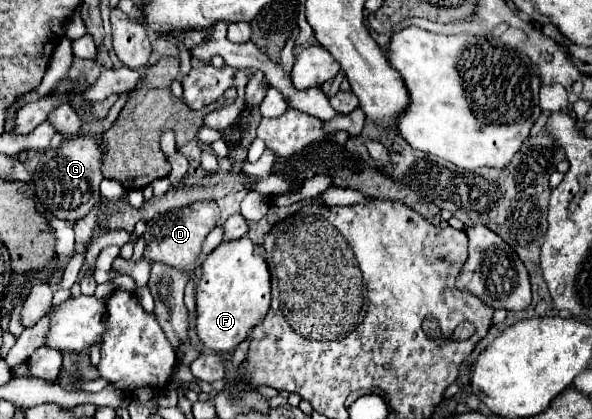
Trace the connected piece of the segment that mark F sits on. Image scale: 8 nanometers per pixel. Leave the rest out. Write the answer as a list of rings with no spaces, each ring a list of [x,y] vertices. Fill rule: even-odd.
[[[248,239],[220,243],[202,263],[202,277],[196,287],[196,333],[208,351],[234,351],[270,307],[270,271],[266,259]]]

